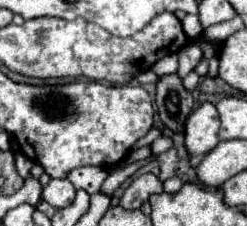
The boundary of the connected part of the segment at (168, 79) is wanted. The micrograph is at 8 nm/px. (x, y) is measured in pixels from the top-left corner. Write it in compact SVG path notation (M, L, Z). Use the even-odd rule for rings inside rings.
M176 73L162 75L156 83L156 105L162 123L172 131L182 131L182 125L194 105L192 93L182 85Z

